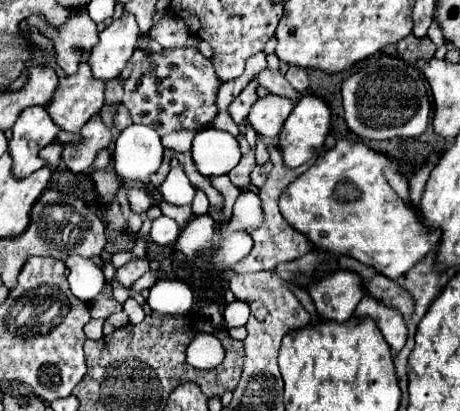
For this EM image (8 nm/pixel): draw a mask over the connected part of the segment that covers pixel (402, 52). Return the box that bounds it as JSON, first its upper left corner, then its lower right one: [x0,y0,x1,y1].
[397,34,437,64]

